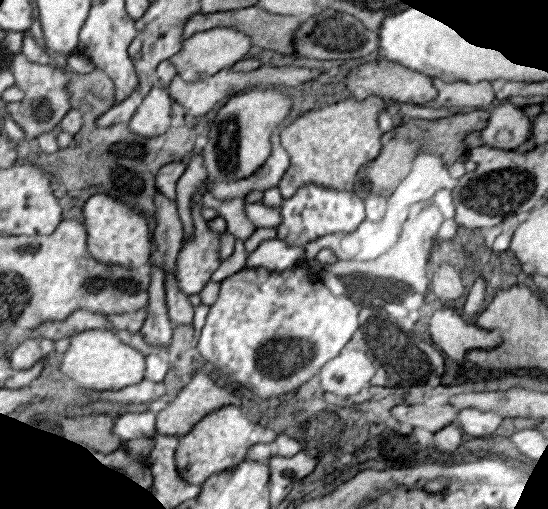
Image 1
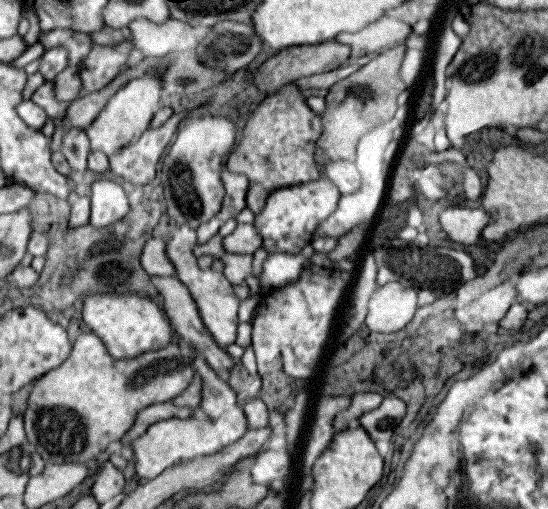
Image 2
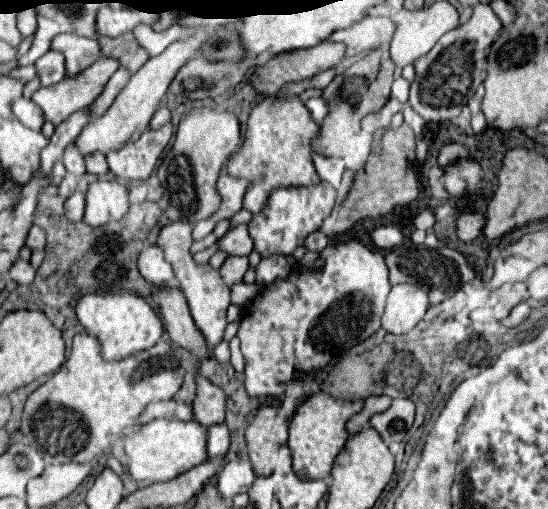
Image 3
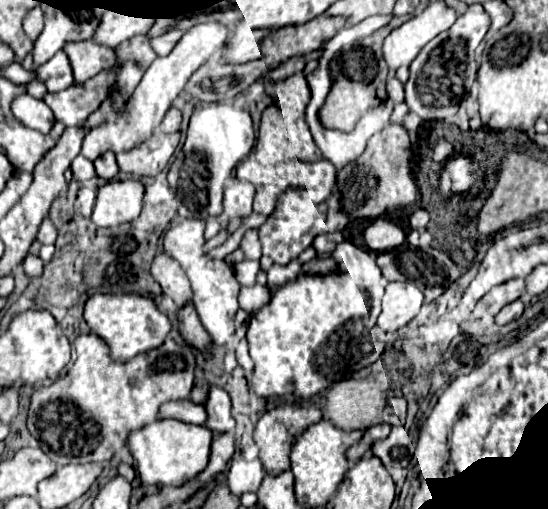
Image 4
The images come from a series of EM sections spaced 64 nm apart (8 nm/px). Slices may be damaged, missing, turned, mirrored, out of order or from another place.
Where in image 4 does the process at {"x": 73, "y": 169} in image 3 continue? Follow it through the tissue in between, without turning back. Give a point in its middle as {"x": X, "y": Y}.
{"x": 84, "y": 170}

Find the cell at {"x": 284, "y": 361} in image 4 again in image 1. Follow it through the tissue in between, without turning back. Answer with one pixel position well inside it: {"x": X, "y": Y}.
{"x": 270, "y": 333}

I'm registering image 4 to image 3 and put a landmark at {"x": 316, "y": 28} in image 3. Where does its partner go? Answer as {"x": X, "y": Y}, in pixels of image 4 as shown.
{"x": 314, "y": 1}

